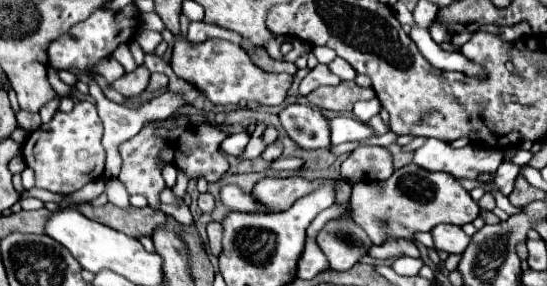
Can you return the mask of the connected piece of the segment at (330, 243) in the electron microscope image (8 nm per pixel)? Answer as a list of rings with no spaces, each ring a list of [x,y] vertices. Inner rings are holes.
[[[329,221],[317,233],[317,245],[327,257],[331,269],[351,269],[369,249],[371,239],[355,221]]]

